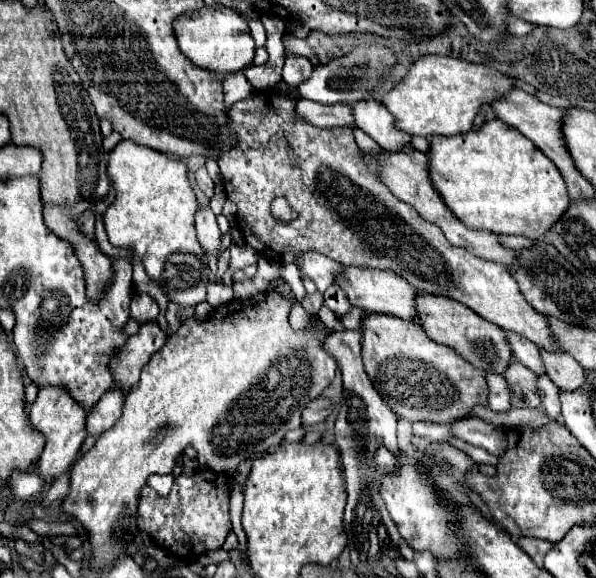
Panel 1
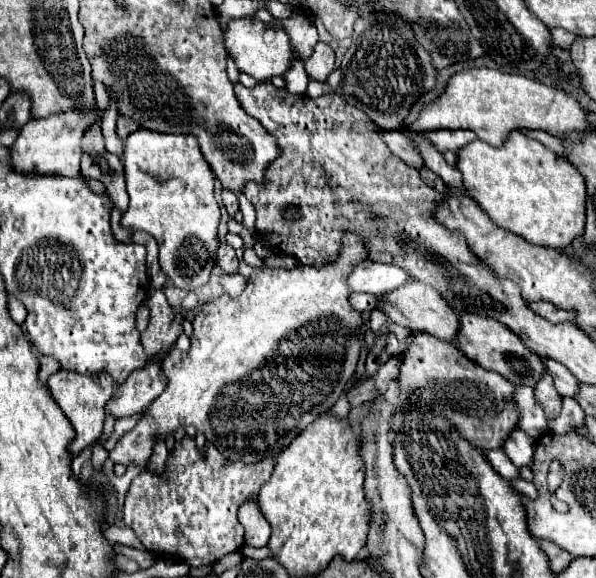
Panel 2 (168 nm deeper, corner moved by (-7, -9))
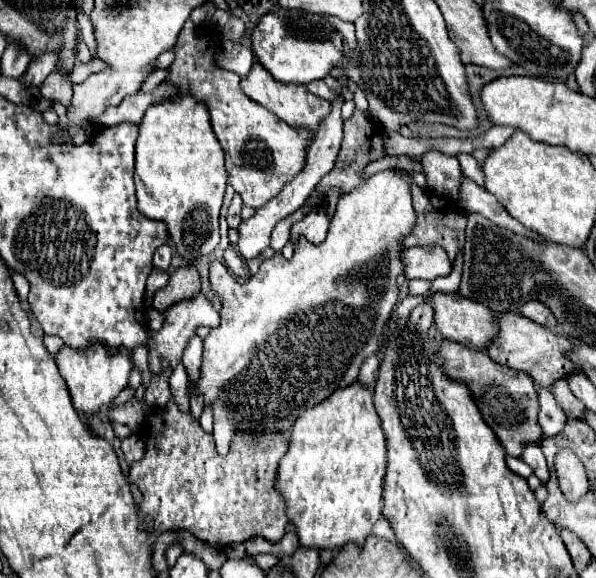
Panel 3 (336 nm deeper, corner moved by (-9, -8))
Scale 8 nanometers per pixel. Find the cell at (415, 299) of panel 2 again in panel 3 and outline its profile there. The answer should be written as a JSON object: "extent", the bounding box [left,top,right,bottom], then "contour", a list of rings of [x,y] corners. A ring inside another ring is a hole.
{"extent":[426,291,496,351],"contour":[[[440,291],[428,295],[426,303],[432,305],[434,325],[442,333],[444,339],[450,339],[450,341],[462,343],[464,347],[472,347],[472,349],[480,349],[480,351],[484,351],[486,345],[492,341],[492,335],[496,333],[496,323],[494,323],[492,311],[486,305],[466,299],[466,297],[460,297],[460,295],[440,293]]]}

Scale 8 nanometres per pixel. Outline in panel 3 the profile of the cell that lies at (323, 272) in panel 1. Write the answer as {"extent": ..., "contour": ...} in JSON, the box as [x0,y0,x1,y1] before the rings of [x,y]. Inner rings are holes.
{"extent":[402,245,452,281],"contour":[[[438,245],[406,249],[402,251],[402,261],[404,261],[406,279],[434,281],[436,277],[444,277],[452,271],[452,263],[446,251]]]}

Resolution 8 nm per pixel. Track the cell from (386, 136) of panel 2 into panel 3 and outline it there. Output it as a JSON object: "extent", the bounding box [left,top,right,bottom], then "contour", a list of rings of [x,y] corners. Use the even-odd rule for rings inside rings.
{"extent":[420,151,460,199],"contour":[[[428,151],[420,157],[428,189],[436,195],[456,199],[460,189],[460,165],[454,155],[442,155],[438,151]]]}

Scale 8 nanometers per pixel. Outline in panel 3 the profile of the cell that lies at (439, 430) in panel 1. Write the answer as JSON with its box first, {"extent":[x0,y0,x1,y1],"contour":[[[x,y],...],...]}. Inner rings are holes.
{"extent":[506,457,532,479],"contour":[[[508,457],[506,459],[506,465],[516,473],[516,475],[520,475],[520,477],[524,477],[524,479],[528,479],[530,475],[532,475],[532,469],[522,461],[522,459],[514,459],[514,457]]]}

